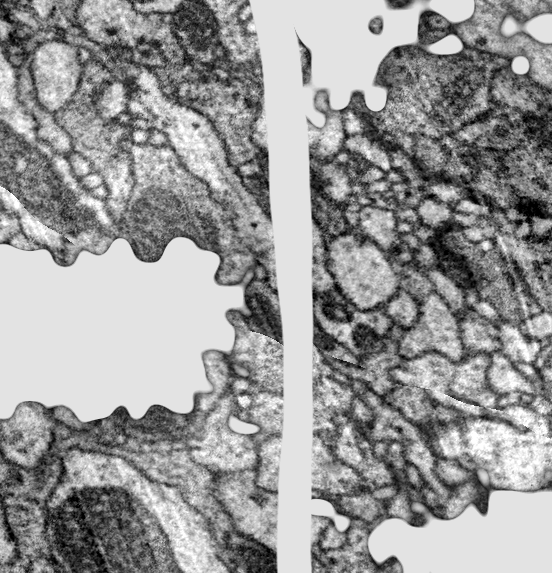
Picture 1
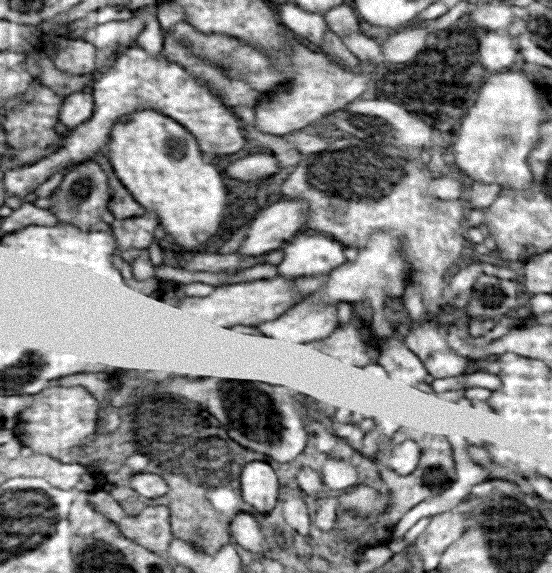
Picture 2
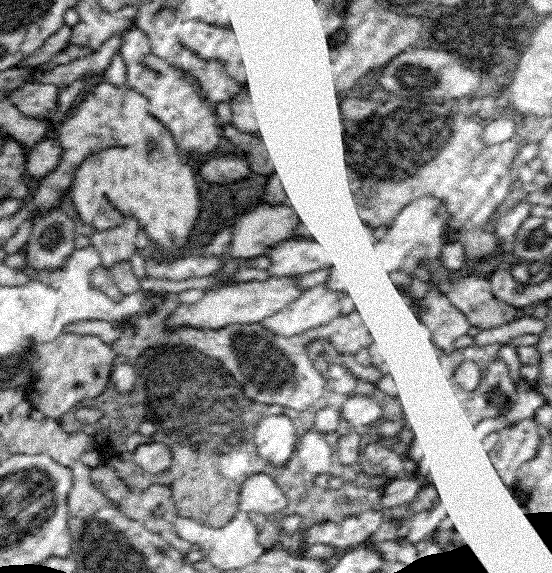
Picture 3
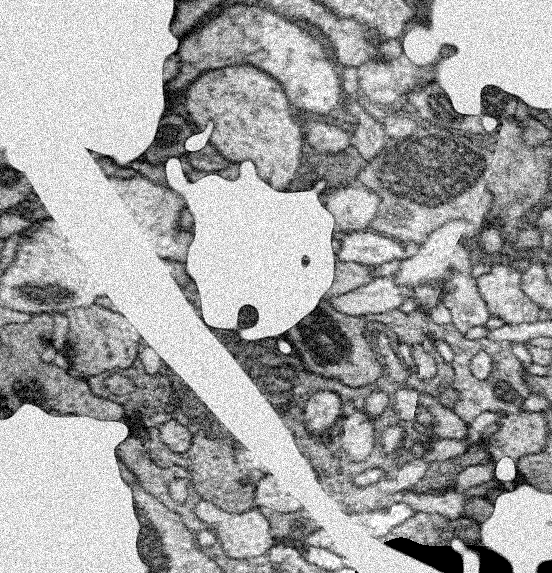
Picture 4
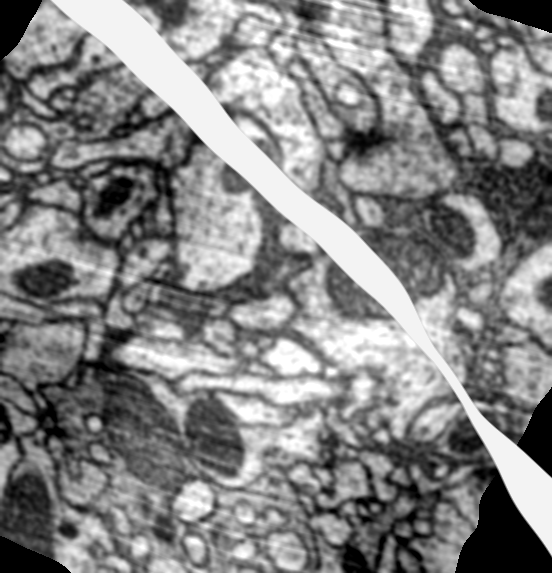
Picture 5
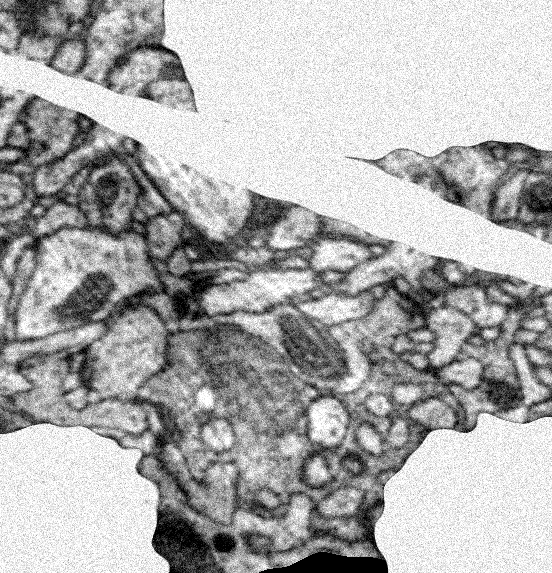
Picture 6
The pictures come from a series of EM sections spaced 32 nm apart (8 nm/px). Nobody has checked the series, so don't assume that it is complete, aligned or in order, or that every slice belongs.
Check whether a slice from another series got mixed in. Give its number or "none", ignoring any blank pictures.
1

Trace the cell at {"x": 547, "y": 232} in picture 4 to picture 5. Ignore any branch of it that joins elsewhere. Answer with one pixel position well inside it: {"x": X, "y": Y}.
{"x": 431, "y": 423}

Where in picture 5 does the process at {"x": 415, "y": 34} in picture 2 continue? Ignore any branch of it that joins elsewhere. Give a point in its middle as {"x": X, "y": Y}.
{"x": 515, "y": 154}

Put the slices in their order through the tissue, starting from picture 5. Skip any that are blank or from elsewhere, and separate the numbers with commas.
5, 6, 2, 3, 4

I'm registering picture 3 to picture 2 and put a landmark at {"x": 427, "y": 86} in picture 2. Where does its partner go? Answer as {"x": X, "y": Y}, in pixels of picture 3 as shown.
{"x": 480, "y": 29}

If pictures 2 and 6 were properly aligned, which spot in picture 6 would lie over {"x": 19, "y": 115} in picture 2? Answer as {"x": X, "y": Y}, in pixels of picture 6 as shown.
{"x": 41, "y": 112}

